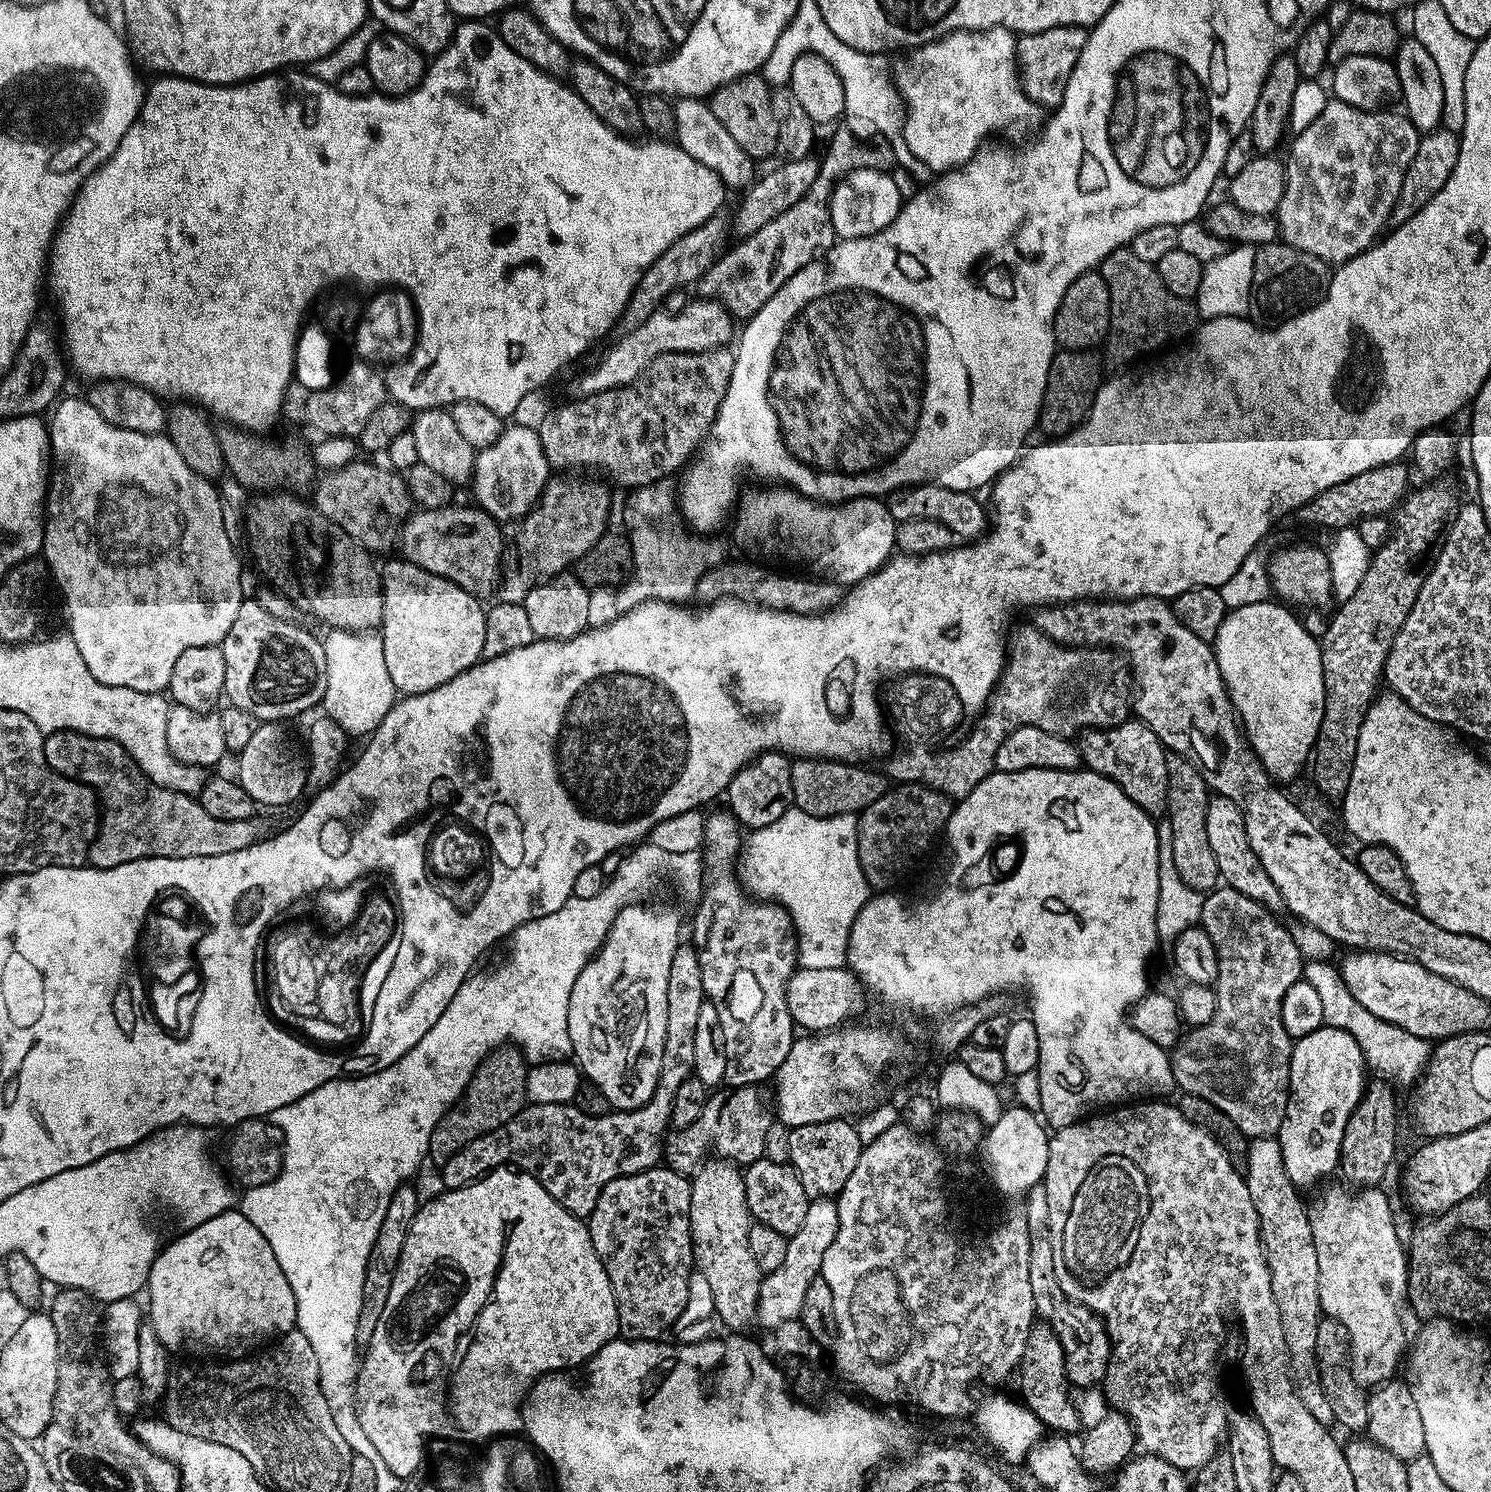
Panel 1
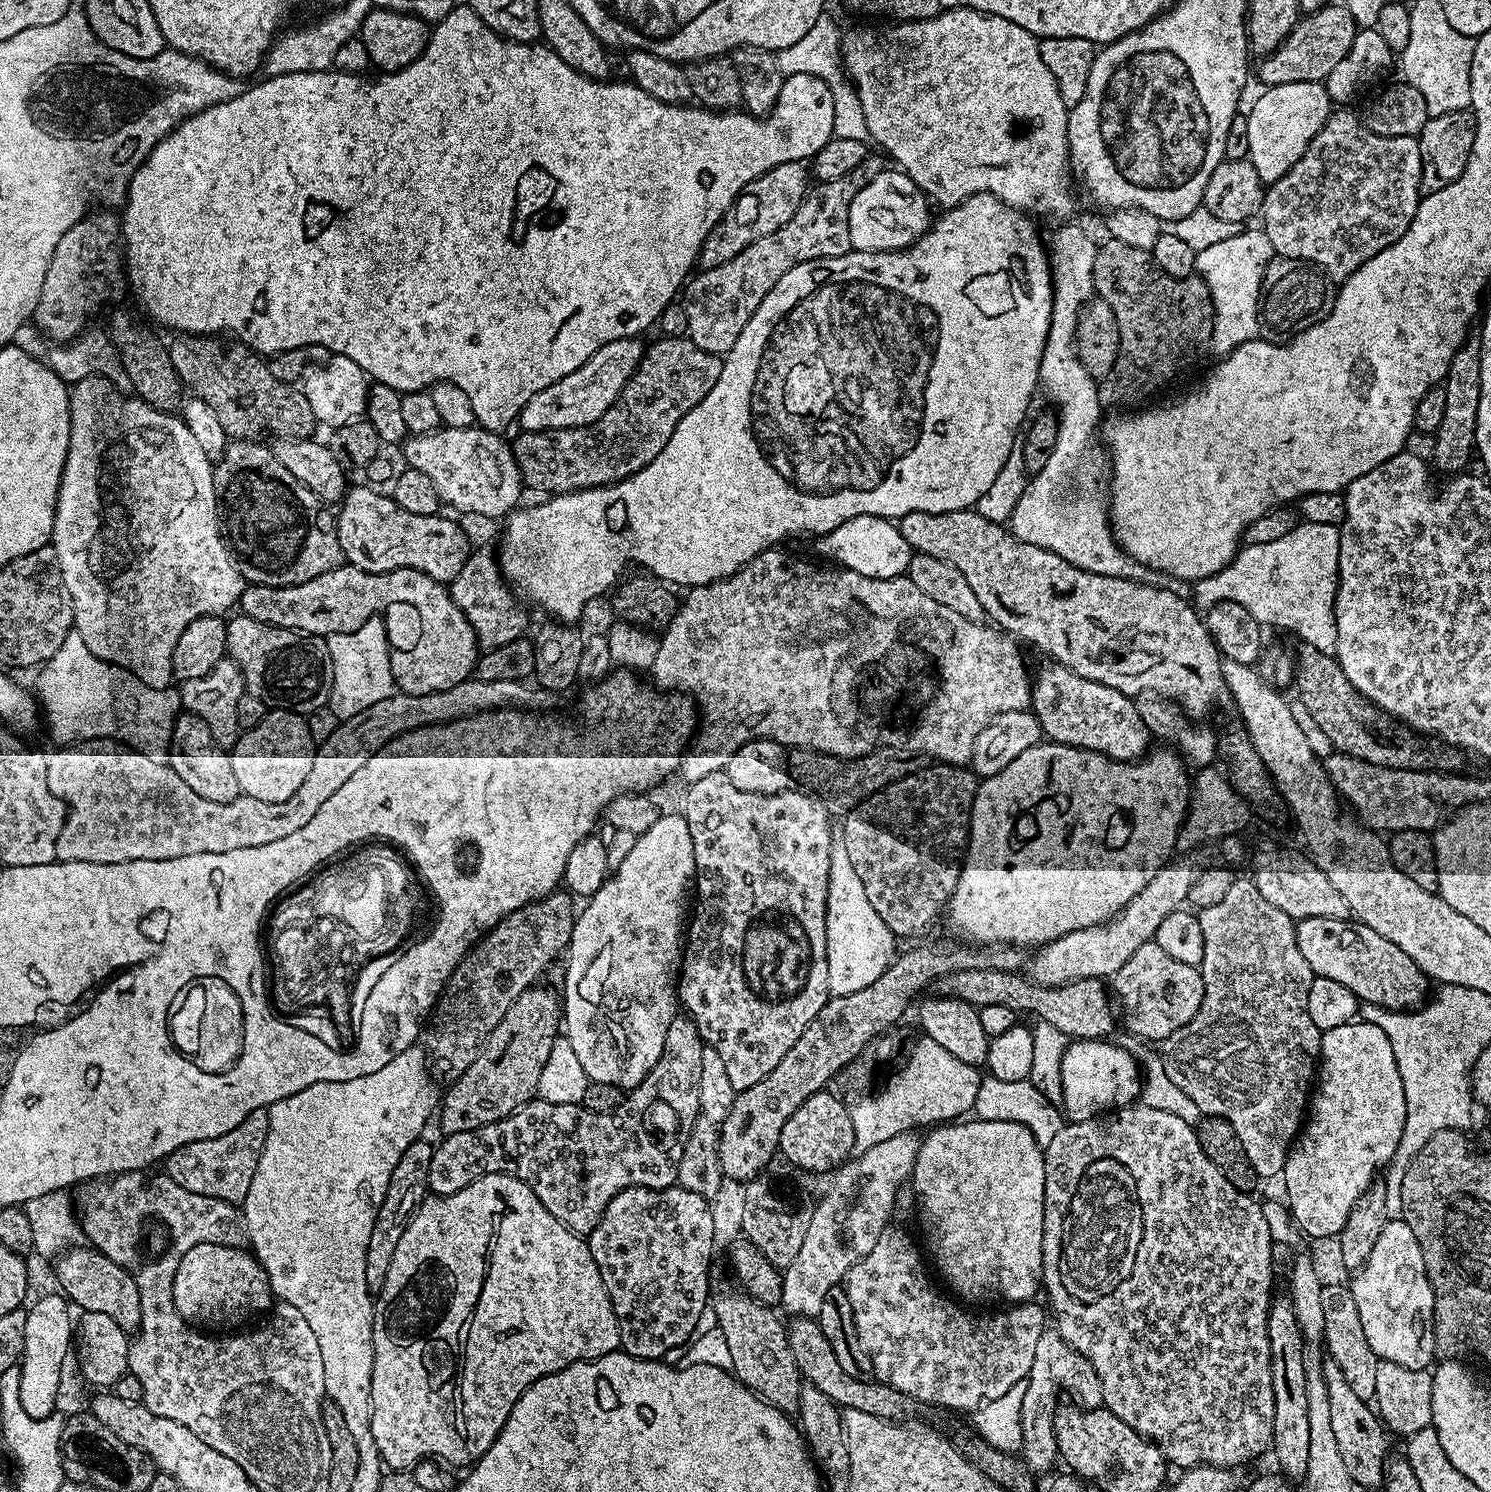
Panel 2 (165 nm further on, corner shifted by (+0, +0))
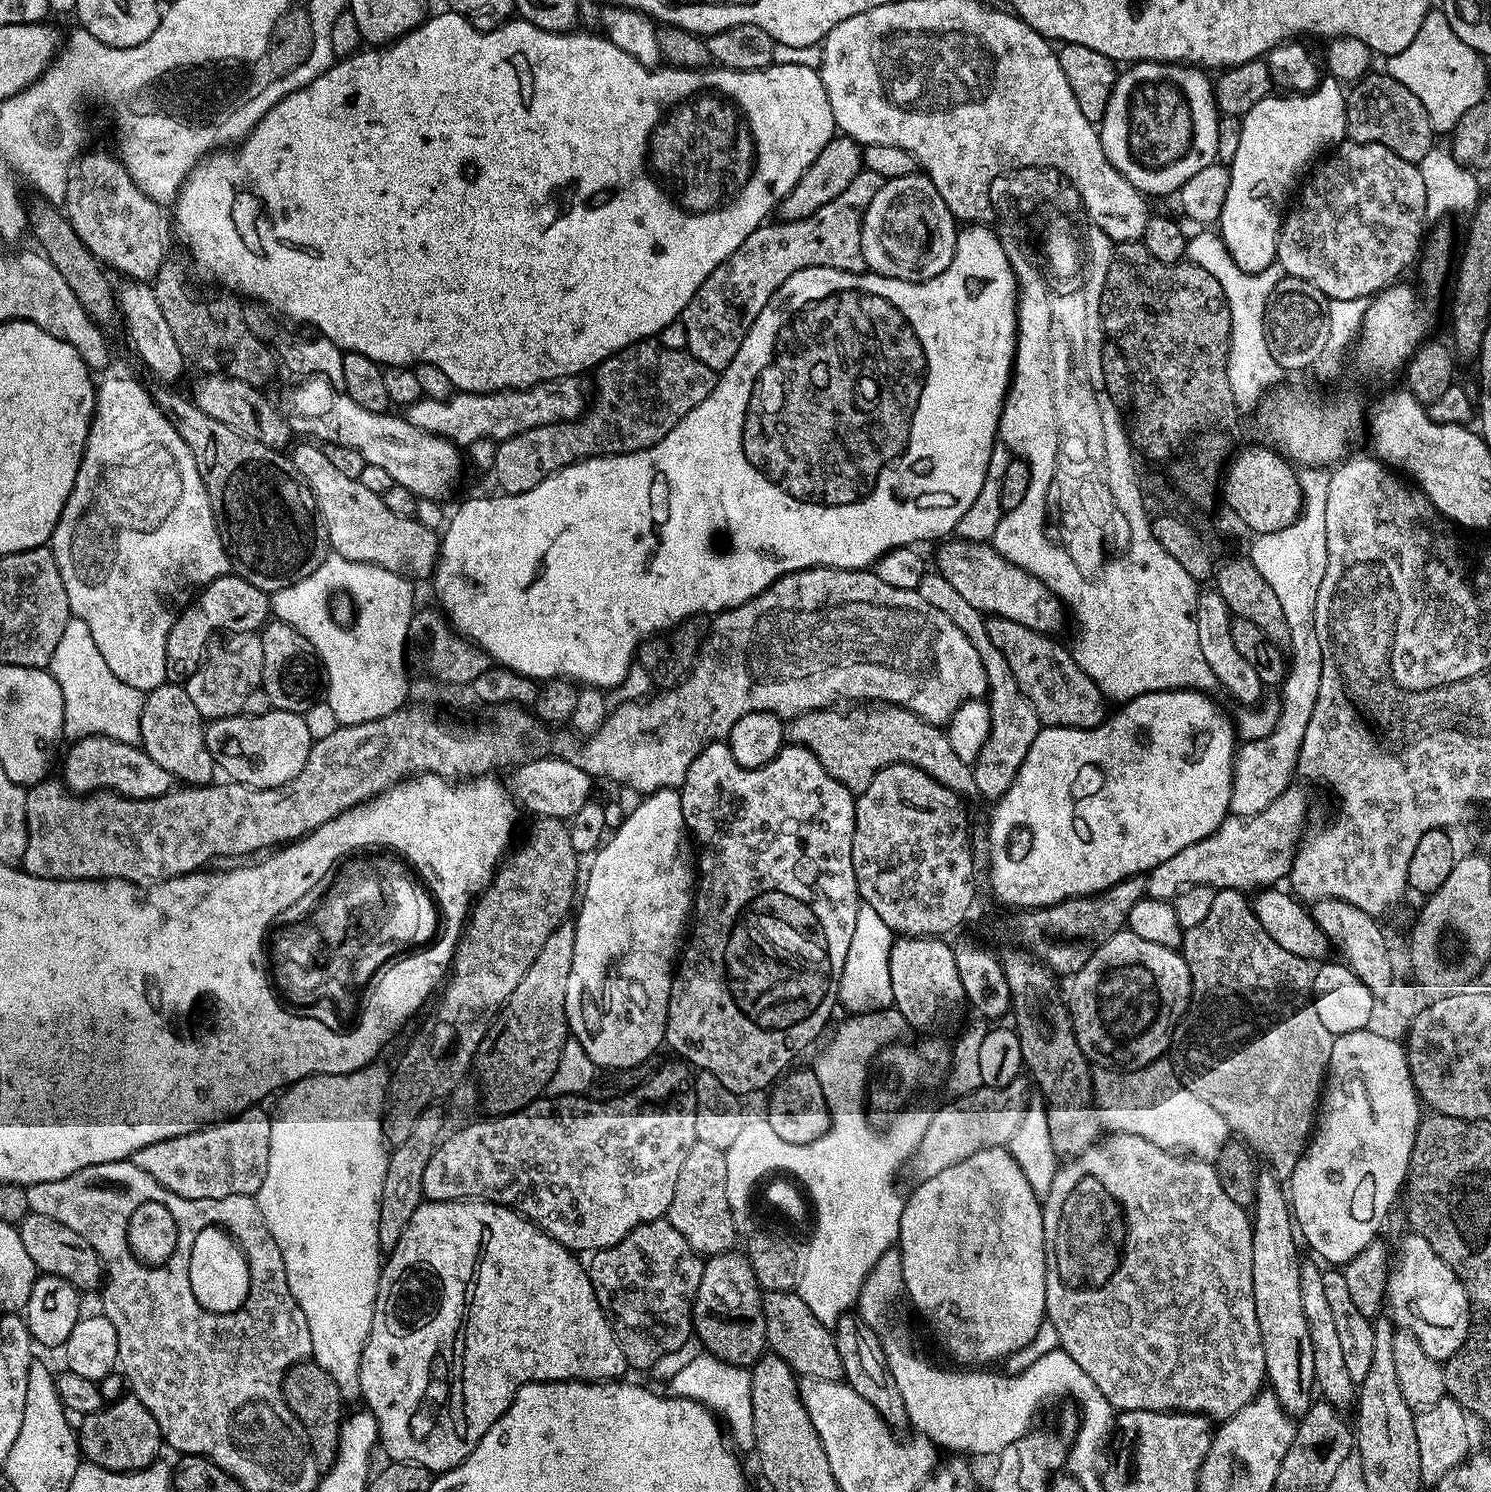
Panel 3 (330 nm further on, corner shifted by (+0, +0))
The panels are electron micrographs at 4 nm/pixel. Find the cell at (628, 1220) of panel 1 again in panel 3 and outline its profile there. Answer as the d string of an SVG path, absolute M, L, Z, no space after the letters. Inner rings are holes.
M667 1218L638 1225L622 1242L591 1253L589 1260L592 1261L587 1261L586 1267L594 1294L612 1324L622 1354L633 1369L652 1368L659 1360L667 1361L669 1354L694 1336L692 1304L698 1294L698 1282L702 1282L704 1260Z

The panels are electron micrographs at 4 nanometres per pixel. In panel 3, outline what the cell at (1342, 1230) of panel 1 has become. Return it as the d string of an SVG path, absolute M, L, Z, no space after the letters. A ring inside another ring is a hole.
M1408 1234L1400 1244L1400 1253L1397 1256L1395 1253L1394 1263L1388 1273L1386 1312L1399 1331L1414 1334L1414 1338L1418 1338L1418 1346L1422 1346L1430 1358L1441 1362L1451 1358L1464 1345L1468 1330L1473 1325L1464 1283L1454 1274L1454 1270L1450 1270L1450 1266L1446 1266L1446 1262L1442 1262L1434 1246L1430 1246L1426 1238L1415 1234Z

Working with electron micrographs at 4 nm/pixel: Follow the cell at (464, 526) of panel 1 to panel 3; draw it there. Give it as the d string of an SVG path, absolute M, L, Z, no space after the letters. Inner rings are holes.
M300 442L296 449L293 447L290 452L290 459L294 470L310 486L312 497L316 499L319 519L322 521L322 532L328 535L328 540L332 543L331 551L342 558L352 559L354 562L374 563L386 570L393 571L394 574L402 575L411 582L418 580L427 581L436 570L436 560L440 556L440 536L432 533L420 518L410 516L399 516L390 514L390 509L386 506L383 495L377 489L364 486L360 480L346 478L346 474L341 474L326 458L323 447L316 442Z

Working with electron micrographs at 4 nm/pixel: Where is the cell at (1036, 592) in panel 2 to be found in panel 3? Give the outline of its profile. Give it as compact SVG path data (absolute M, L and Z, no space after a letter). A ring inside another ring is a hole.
M959 538L944 543L939 545L941 548L936 552L935 567L946 578L946 582L950 582L950 586L954 586L954 590L958 590L966 602L970 602L970 606L988 616L1001 616L1010 622L1022 622L1022 626L1030 626L1030 630L1045 634L1056 634L1064 620L1066 624L1066 609L1060 599L1038 578L1014 566L1014 562L1002 558L1002 554L998 554L991 543Z

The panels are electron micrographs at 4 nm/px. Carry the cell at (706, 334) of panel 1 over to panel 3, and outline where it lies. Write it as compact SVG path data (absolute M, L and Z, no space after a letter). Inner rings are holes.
M563 376L531 384L529 388L506 388L503 392L457 391L447 400L422 398L417 404L407 405L406 419L423 432L443 436L457 446L467 446L478 439L509 440L526 430L579 420L590 404L589 397L584 397L582 381L580 376Z

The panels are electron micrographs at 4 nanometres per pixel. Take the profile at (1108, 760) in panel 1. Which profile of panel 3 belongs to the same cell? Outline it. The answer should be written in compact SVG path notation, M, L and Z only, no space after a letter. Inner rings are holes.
M988 616L986 634L990 634L990 642L1002 650L1006 662L1010 662L1010 670L1014 670L1014 678L1034 710L1038 714L1041 725L1053 728L1097 728L1106 718L1106 701L1098 686L1074 662L1071 651L1064 648L1051 635L1030 630L1030 626L1022 626L1022 622L1010 622L1001 616Z

